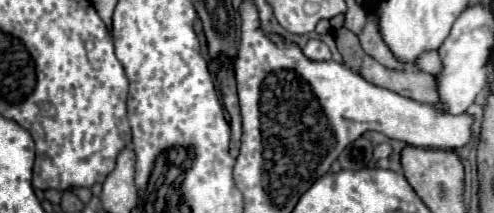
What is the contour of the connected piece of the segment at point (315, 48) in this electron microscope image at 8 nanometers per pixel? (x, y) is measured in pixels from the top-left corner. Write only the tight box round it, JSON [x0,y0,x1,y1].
[303,40,331,62]

